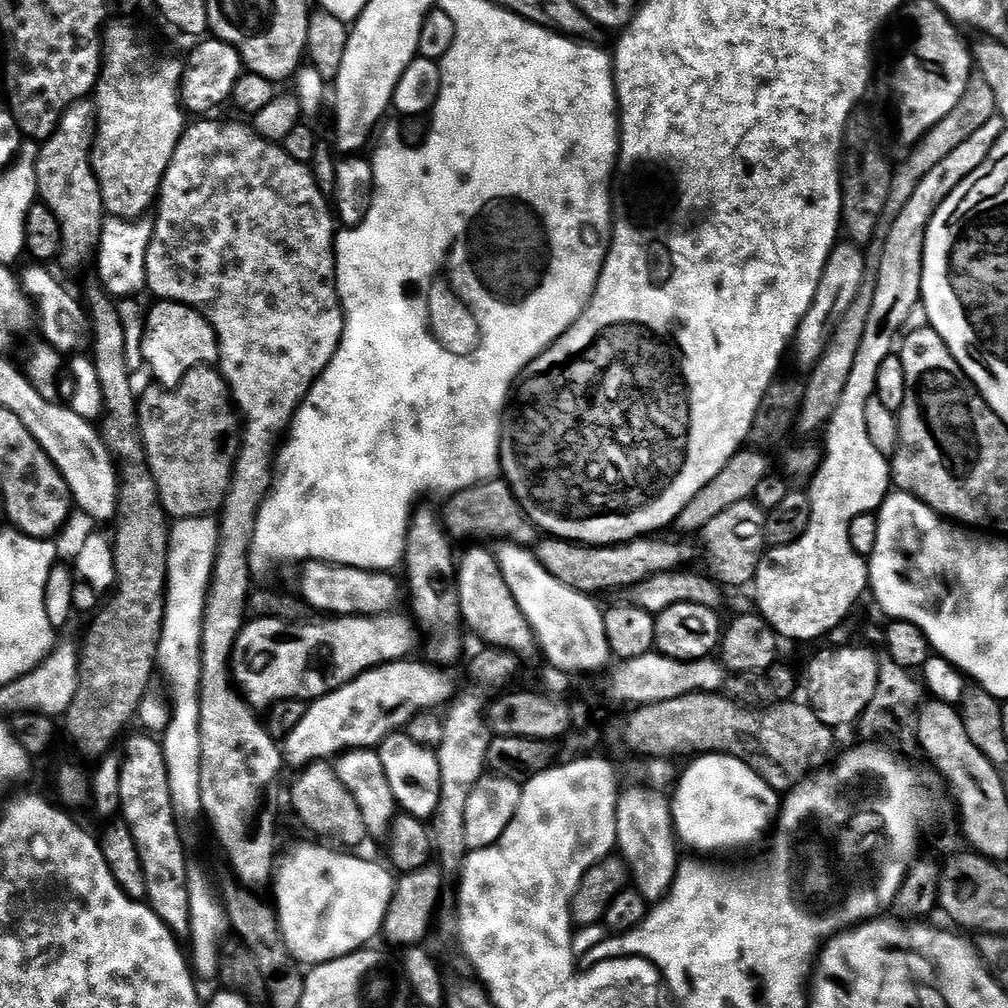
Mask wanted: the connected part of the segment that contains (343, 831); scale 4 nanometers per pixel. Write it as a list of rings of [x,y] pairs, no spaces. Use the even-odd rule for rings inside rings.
[[[312,762],[308,768],[292,784],[292,808],[296,811],[296,816],[312,832],[321,832],[324,836],[337,836],[344,844],[360,844],[364,839],[369,839],[370,833],[366,830],[366,822],[362,822],[362,810],[358,810],[358,802],[342,786],[338,778],[335,767],[328,762]]]

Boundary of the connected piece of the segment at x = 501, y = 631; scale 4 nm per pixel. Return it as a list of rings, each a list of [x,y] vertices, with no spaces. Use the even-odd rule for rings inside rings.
[[[491,547],[468,548],[464,557],[459,557],[456,566],[456,589],[463,623],[468,623],[469,630],[477,632],[484,639],[485,645],[524,654],[528,647],[536,644],[530,622],[526,622],[518,602],[514,602],[514,594],[510,586],[506,586],[506,578],[502,578],[502,570]]]

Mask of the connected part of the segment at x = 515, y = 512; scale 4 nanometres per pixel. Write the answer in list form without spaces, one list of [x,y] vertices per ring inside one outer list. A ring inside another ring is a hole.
[[[503,479],[489,480],[483,484],[475,484],[451,497],[452,500],[442,509],[444,527],[453,537],[456,536],[486,536],[496,534],[501,541],[535,545],[538,527],[535,521],[528,516],[524,507],[516,501],[512,487]]]

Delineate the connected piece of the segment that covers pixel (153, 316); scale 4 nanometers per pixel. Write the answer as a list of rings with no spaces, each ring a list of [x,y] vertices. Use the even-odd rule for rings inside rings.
[[[156,300],[148,312],[148,321],[144,324],[144,337],[140,340],[140,352],[144,355],[144,364],[156,375],[155,383],[160,386],[175,386],[190,374],[190,370],[212,366],[220,359],[220,343],[216,331],[210,322],[196,308],[179,304],[173,300]]]

